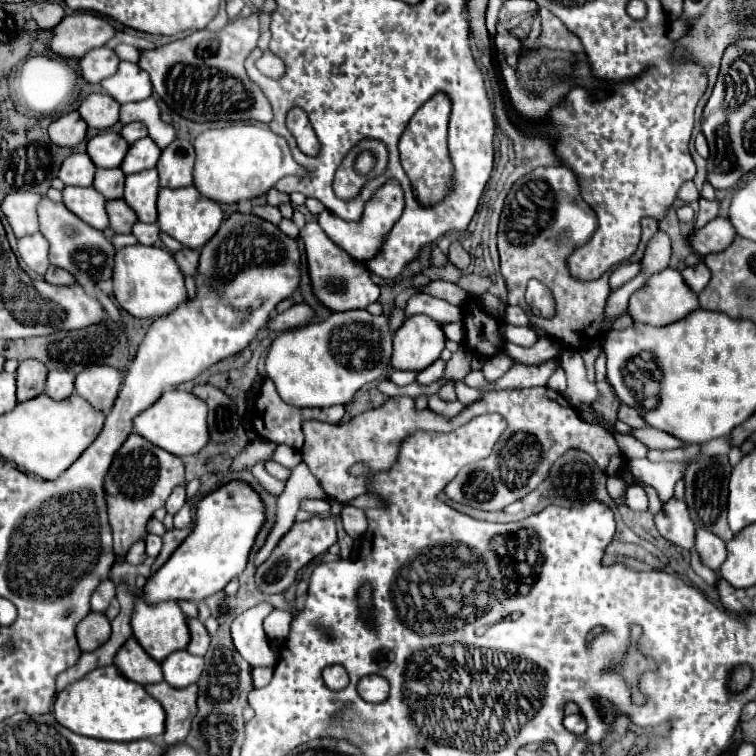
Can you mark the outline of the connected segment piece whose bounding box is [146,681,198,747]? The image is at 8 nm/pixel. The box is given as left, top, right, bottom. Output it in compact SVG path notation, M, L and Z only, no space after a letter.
M166 681L156 685L146 685L146 691L162 703L166 711L166 729L164 729L164 745L176 745L182 743L190 731L190 723L196 713L196 697L198 687L188 685L184 689L174 689Z

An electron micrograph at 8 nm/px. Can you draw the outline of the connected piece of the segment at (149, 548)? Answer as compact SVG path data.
M148 535L146 537L146 553L148 557L156 557L162 549L162 537L160 535Z

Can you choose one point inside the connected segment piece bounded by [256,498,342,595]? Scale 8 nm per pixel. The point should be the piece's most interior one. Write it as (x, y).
(310, 538)

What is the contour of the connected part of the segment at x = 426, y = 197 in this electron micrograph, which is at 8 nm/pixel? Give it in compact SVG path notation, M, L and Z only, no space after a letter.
M436 93L430 101L426 101L416 111L416 115L408 123L408 129L404 131L404 135L400 139L402 167L412 183L418 203L424 207L440 203L448 195L448 191L454 183L452 181L454 179L454 165L450 161L448 145L446 145L446 129L448 129L450 111L452 111L452 103L446 97L446 93Z

